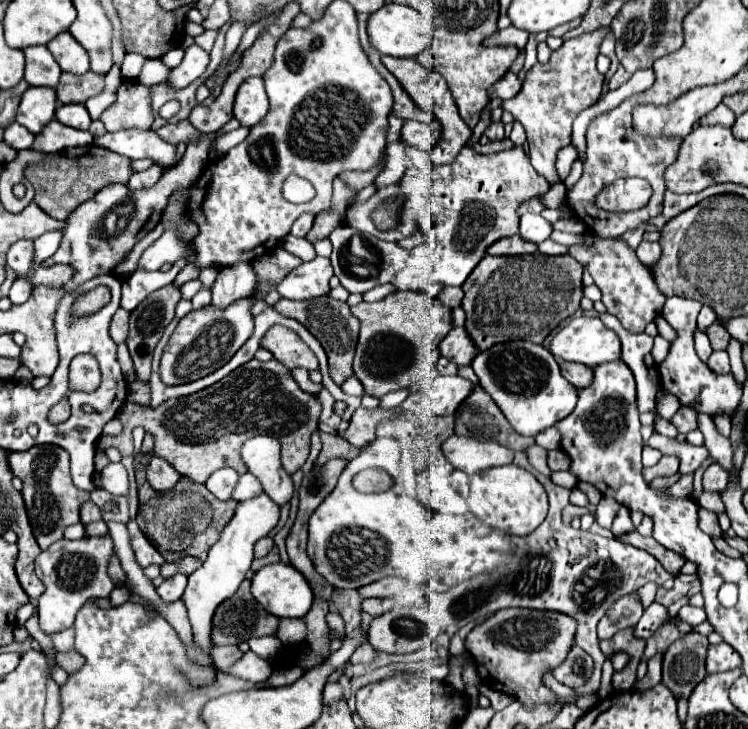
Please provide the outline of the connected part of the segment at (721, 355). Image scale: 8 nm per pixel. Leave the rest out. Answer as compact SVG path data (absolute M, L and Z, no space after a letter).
M712 352L708 366L716 372L716 374L728 374L730 372L730 360L728 360L728 352Z

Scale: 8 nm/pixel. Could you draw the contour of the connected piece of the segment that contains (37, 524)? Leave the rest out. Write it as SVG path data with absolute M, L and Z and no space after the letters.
M38 444L38 446L32 446L30 450L26 452L8 452L8 466L12 470L14 476L18 476L24 486L22 486L22 496L24 496L24 504L26 504L26 512L28 512L28 520L30 520L30 526L32 526L32 532L34 532L34 538L38 542L38 546L42 550L46 550L52 542L56 540L62 540L62 534L68 526L80 522L80 514L78 514L78 508L82 502L86 502L90 498L90 494L78 490L76 486L72 486L72 478L70 478L70 462L68 462L68 454L64 448L60 446L54 446L54 444Z

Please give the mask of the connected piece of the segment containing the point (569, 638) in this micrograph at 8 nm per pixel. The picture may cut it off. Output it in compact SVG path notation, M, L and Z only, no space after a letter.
M506 608L492 614L468 634L466 650L474 656L476 670L486 686L512 694L528 710L532 710L534 704L556 702L556 695L544 688L542 676L548 668L556 668L562 663L562 658L566 658L573 645L576 626L576 618L562 612Z

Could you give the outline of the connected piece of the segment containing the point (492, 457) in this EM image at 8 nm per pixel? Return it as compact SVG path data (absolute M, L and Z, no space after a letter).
M452 436L442 444L444 456L448 462L466 472L468 476L474 476L480 470L488 470L502 464L512 464L514 452L506 446L490 440L476 440L466 436Z

